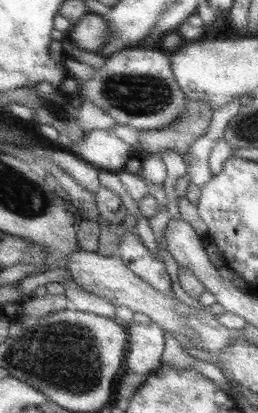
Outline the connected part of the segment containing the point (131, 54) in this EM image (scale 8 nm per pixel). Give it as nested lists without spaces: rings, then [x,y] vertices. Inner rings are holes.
[[[125,47],[115,54],[108,56],[106,65],[96,69],[91,79],[88,81],[80,80],[79,82],[80,90],[78,90],[78,95],[80,95],[82,101],[92,101],[94,105],[104,109],[104,113],[114,117],[117,124],[133,127],[140,133],[162,130],[162,128],[174,124],[182,115],[182,112],[186,110],[186,96],[184,91],[180,89],[174,73],[172,73],[170,56],[164,49]]]

